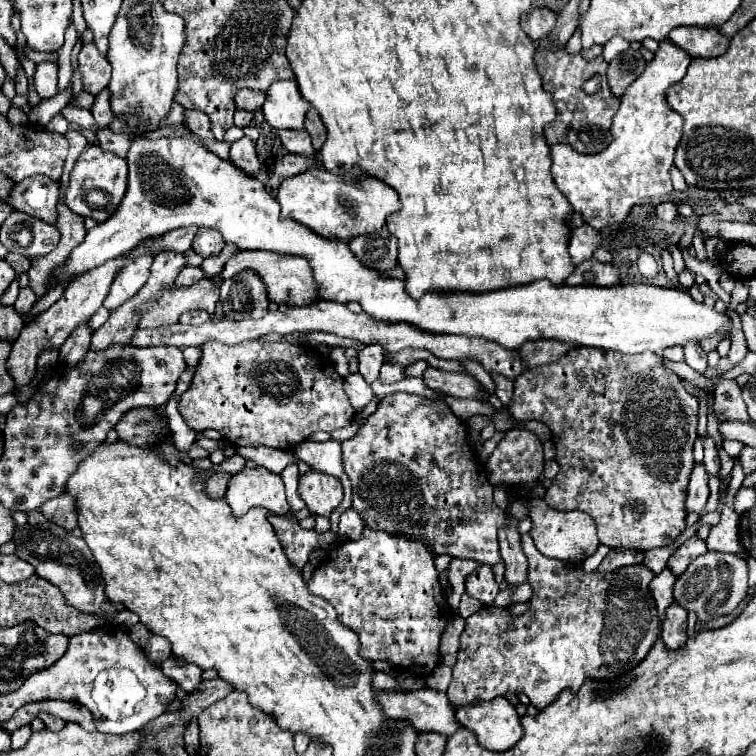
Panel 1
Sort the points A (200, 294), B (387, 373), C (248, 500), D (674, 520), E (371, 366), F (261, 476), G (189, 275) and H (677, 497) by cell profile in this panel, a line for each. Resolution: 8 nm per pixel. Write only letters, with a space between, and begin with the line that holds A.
A
B
C F
D H
E
G

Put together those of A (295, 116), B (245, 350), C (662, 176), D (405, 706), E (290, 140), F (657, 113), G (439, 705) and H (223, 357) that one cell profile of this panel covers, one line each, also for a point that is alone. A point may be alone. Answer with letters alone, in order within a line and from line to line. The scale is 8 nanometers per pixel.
A
B H
C F
D G
E

